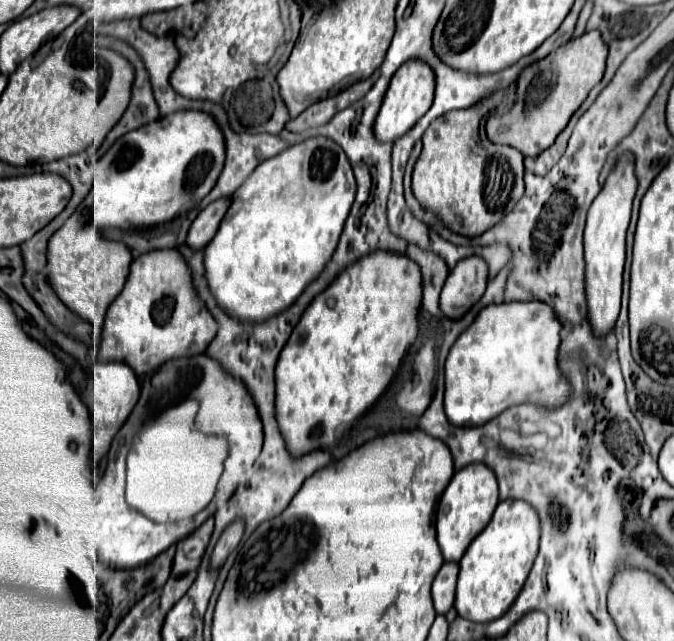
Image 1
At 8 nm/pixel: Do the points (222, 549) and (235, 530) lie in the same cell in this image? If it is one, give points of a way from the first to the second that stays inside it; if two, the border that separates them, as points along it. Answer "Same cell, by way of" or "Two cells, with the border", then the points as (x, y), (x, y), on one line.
Same cell, by way of (223, 538)

